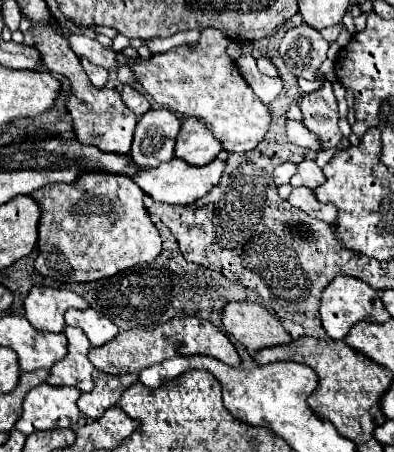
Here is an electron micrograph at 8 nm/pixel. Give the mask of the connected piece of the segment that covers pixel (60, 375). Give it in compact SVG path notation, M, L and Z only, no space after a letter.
M65 327L63 333L69 339L69 353L65 359L57 361L51 367L51 375L49 375L47 383L55 385L55 387L69 385L69 387L77 387L79 391L91 391L93 389L91 373L95 369L91 365L91 361L87 359L91 343L81 329Z

